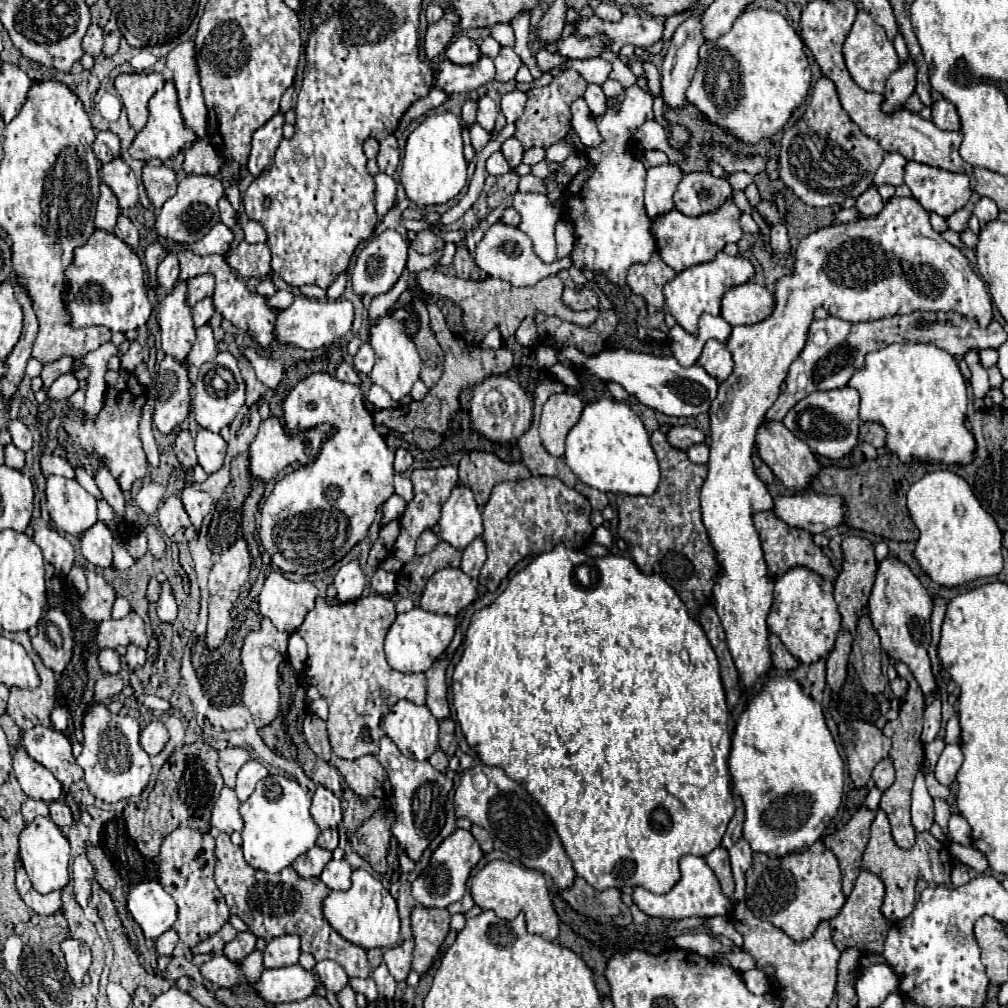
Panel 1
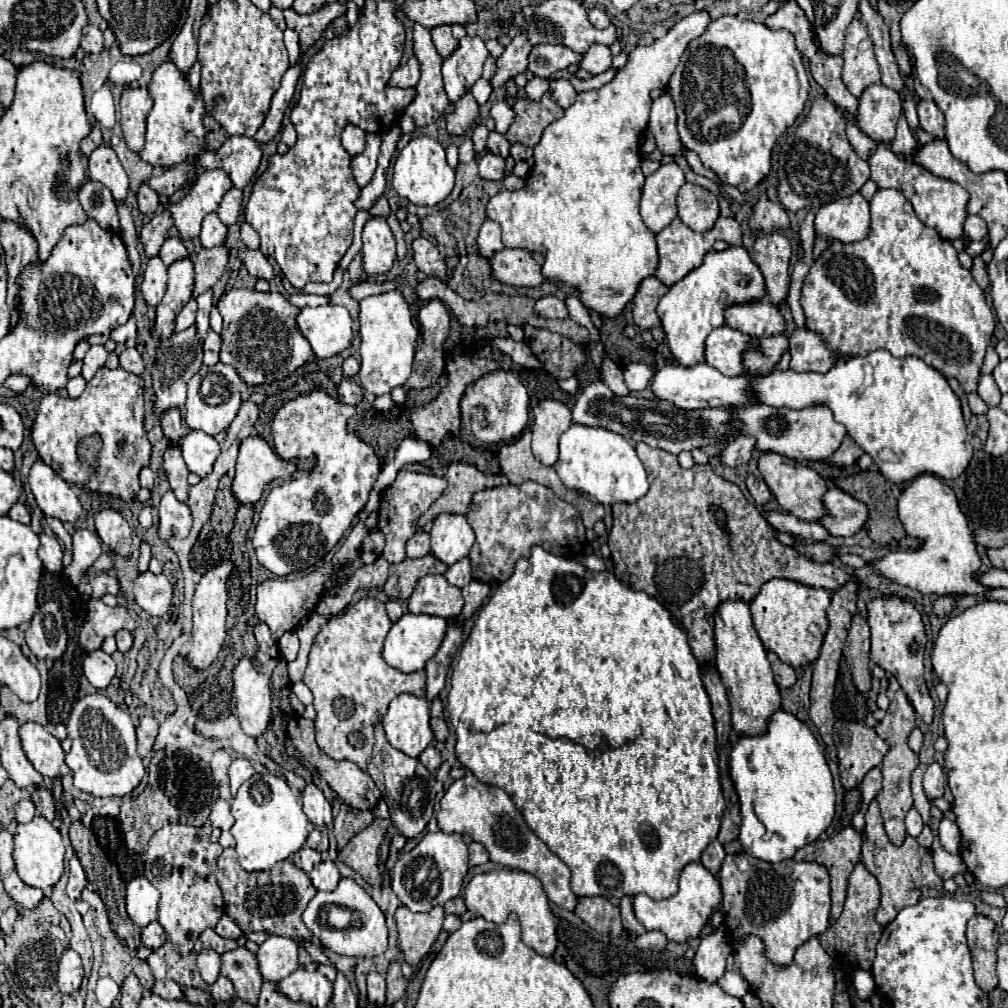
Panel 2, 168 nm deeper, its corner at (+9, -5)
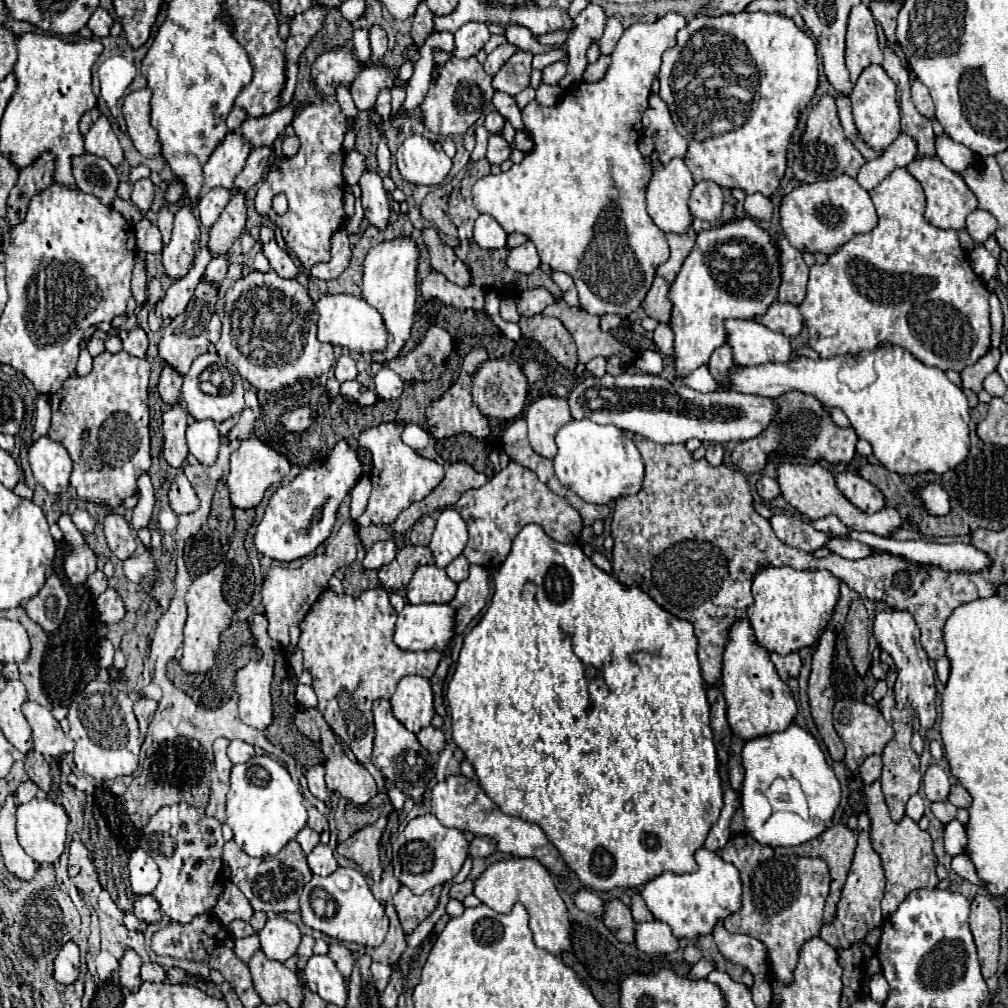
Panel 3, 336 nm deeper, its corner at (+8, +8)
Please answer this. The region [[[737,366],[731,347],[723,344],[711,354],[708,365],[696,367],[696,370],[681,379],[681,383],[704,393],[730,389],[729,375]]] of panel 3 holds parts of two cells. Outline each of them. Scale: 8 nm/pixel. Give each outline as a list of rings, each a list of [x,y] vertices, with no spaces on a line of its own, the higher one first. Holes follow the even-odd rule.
[[[723,344],[720,348],[716,348],[711,354],[708,362],[708,369],[714,379],[719,383],[721,389],[730,389],[730,372],[738,365],[734,360],[731,347]]]
[[[708,365],[696,367],[696,370],[681,379],[681,383],[684,386],[689,386],[692,390],[698,390],[698,392],[706,393],[722,390],[719,383],[714,379],[714,375],[711,375]]]

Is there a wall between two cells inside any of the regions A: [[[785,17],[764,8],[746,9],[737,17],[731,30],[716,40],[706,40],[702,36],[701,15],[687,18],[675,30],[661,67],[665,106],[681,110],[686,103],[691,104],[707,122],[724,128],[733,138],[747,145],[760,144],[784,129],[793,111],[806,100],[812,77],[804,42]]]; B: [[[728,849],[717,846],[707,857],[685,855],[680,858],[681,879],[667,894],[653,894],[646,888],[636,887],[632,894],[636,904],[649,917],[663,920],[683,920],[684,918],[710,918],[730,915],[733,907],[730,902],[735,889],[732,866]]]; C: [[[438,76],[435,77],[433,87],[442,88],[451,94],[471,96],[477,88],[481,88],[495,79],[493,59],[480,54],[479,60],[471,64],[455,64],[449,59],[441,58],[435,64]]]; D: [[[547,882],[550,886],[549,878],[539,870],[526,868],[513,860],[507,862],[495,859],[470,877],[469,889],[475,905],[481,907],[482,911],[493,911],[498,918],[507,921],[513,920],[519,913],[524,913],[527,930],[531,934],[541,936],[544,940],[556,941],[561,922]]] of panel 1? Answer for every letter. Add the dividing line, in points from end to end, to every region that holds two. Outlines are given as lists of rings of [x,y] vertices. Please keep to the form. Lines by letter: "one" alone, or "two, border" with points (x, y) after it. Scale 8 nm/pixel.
A: two, border (705, 38), (698, 47), (698, 64), (685, 91), (686, 102)
B: two, border (705, 857), (704, 860), (717, 878), (722, 893), (729, 898)
C: one
D: one

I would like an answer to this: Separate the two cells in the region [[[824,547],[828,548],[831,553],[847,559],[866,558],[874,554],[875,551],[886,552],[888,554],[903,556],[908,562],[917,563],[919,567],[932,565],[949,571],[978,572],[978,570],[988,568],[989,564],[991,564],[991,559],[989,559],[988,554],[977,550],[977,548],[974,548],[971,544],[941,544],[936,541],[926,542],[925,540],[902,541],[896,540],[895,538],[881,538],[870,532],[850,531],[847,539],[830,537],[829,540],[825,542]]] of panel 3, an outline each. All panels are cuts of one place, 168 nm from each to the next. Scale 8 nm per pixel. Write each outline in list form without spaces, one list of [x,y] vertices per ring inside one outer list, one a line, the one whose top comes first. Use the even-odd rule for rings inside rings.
[[[850,531],[849,539],[858,540],[858,542],[870,546],[876,552],[886,552],[888,554],[903,556],[908,562],[917,563],[919,567],[932,565],[949,571],[978,572],[978,570],[988,568],[989,564],[991,564],[991,559],[989,559],[988,554],[977,550],[971,544],[941,544],[936,541],[926,542],[925,540],[902,541],[896,540],[895,538],[881,538],[870,532],[857,531]]]
[[[830,537],[827,542],[825,542],[825,548],[831,553],[837,554],[842,558],[847,559],[859,559],[866,558],[871,554],[875,553],[875,550],[870,546],[858,542],[858,540],[839,537]]]

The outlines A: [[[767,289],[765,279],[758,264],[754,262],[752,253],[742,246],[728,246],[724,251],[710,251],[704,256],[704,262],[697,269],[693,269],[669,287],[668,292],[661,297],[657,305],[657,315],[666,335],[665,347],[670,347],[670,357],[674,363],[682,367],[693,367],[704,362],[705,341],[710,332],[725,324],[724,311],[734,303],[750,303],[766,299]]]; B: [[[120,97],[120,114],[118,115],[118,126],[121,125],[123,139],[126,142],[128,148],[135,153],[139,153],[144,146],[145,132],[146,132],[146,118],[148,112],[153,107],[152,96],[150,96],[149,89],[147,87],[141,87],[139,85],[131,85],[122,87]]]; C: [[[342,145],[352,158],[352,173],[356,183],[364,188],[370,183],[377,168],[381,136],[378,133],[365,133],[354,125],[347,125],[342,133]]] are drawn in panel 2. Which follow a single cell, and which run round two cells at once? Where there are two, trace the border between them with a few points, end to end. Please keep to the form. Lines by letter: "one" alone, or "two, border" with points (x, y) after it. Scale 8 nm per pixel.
A: one
B: one
C: two, border (366, 133), (365, 147), (360, 154), (352, 158)

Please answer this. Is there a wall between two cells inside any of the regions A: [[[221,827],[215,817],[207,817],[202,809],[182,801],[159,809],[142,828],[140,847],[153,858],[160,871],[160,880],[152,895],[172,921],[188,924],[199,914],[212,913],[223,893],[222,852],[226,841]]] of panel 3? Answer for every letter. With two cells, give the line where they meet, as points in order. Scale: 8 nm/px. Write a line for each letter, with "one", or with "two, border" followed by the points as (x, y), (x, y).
A: one

